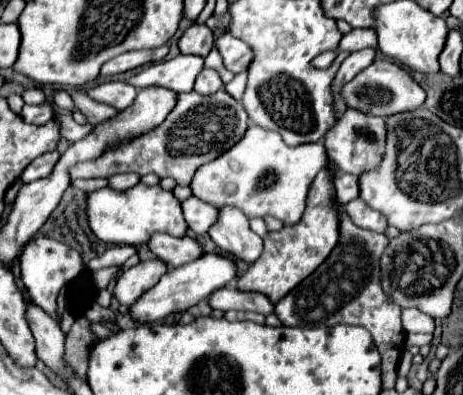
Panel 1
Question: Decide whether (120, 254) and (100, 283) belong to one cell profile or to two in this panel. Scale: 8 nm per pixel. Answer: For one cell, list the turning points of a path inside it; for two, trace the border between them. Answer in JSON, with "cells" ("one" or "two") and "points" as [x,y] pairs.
{"cells":"two","points":[[91,273],[100,271],[101,269],[122,266]]}

